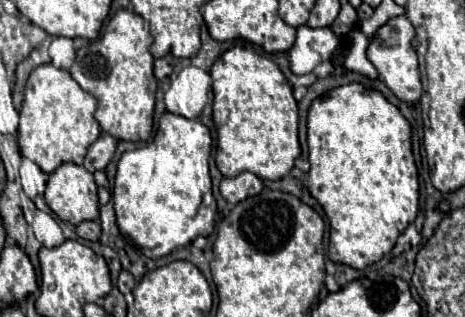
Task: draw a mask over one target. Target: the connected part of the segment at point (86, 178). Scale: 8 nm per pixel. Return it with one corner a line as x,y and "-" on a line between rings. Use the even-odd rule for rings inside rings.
62,164
46,184
46,204
64,222
78,226
84,220
98,220
98,188
94,176
78,164

